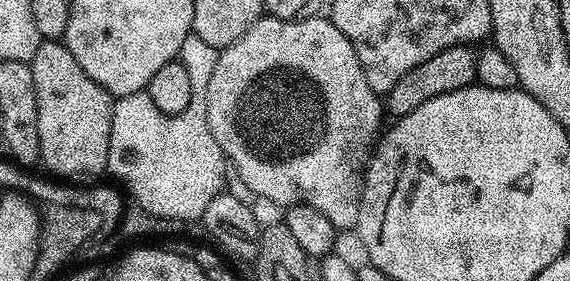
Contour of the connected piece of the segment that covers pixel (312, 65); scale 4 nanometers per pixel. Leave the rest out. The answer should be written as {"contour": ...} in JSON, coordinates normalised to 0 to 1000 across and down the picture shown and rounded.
{"contour":[[[458,57],[416,149],[391,167],[391,174],[386,178],[382,228],[375,228],[375,260],[370,263],[368,299],[361,310],[361,427],[365,431],[368,470],[375,484],[375,498],[382,498],[382,512],[389,527],[395,566],[411,580],[412,594],[418,598],[419,623],[425,626],[426,641],[432,641],[433,665],[444,673],[451,708],[463,712],[465,705],[470,719],[486,719],[491,740],[521,733],[523,726],[537,726],[544,740],[558,740],[558,754],[565,754],[565,769],[579,769],[579,797],[586,797],[591,822],[596,826],[604,826],[604,819],[614,819],[614,826],[623,822],[628,783],[632,779],[632,683],[639,655],[642,594],[649,573],[649,552],[654,544],[656,509],[661,502],[663,480],[670,463],[670,445],[667,448],[667,391],[670,406],[668,338],[658,335],[649,313],[649,299],[642,299],[642,270],[635,256],[635,228],[628,214],[628,199],[621,199],[621,171],[614,157],[614,142],[607,142],[607,128],[600,128],[600,114],[593,114],[589,89],[568,57],[539,64],[537,71],[488,71],[475,57]]]}

